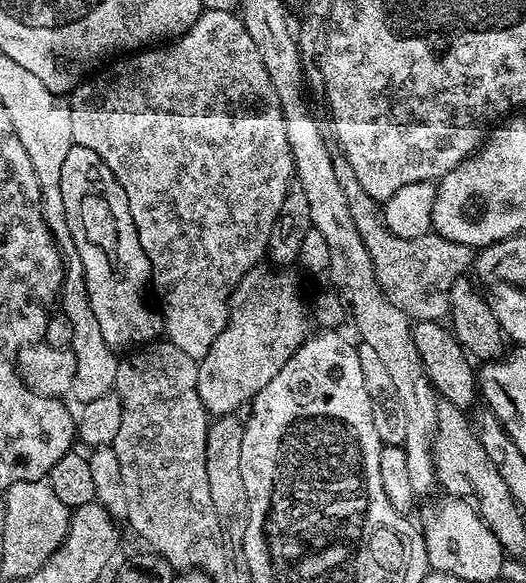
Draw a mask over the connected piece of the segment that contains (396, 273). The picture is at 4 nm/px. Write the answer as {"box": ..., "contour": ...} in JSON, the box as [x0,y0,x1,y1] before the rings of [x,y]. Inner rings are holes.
{"box":[334,156,476,321],"contour":[[[345,156],[334,157],[336,166],[336,182],[344,189],[344,198],[348,198],[348,210],[352,210],[352,222],[356,222],[356,230],[360,230],[360,238],[364,238],[364,246],[372,258],[374,273],[382,292],[411,321],[441,321],[447,315],[450,305],[450,287],[457,280],[463,279],[466,272],[471,271],[476,260],[475,249],[469,244],[452,242],[431,230],[420,238],[400,238],[392,235],[382,221],[379,201],[373,200],[356,182],[356,173],[348,166]]]}

